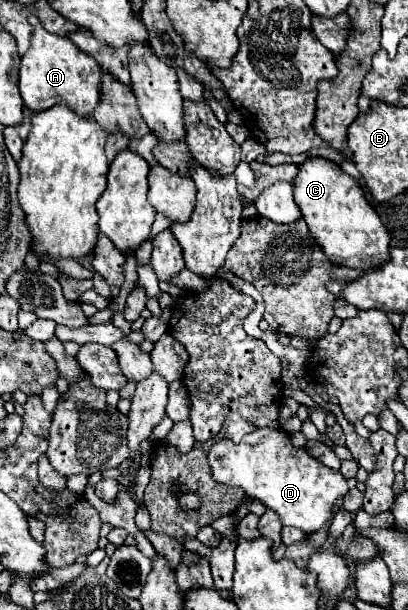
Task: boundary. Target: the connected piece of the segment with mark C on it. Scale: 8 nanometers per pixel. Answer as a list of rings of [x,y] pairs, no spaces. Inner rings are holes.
[[[308,157],[302,165],[298,165],[298,175],[292,181],[292,191],[312,237],[332,263],[370,271],[388,261],[390,237],[386,227],[366,201],[360,183],[344,173],[336,163],[324,157]]]

